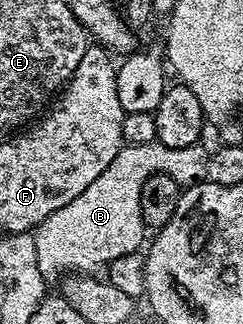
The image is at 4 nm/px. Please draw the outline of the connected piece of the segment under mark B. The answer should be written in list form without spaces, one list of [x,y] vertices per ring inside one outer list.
[[[156,140],[139,146],[123,145],[116,160],[112,160],[112,164],[108,164],[108,168],[104,168],[104,172],[100,172],[100,176],[96,176],[96,180],[92,180],[92,184],[88,184],[88,188],[84,188],[80,196],[76,196],[76,200],[64,204],[64,208],[56,208],[52,216],[48,216],[34,227],[32,233],[36,244],[36,260],[43,279],[51,280],[50,278],[57,276],[58,270],[90,272],[97,265],[108,266],[117,257],[135,253],[139,249],[137,246],[142,242],[142,234],[144,235],[140,216],[140,192],[144,188],[144,180],[148,180],[148,176],[153,174],[167,174],[183,188],[203,181],[206,178],[207,155],[202,154],[202,149],[201,145],[197,145],[173,150],[161,146]]]

